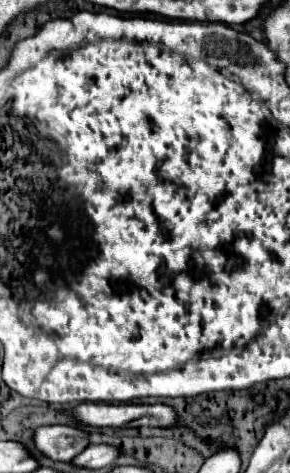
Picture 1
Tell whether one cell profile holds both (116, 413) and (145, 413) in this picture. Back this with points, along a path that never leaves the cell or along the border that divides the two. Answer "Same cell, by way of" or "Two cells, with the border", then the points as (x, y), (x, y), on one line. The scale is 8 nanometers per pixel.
Same cell, by way of (130, 415), (144, 412)

